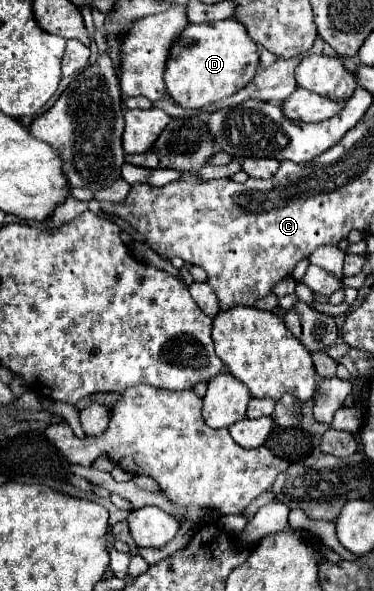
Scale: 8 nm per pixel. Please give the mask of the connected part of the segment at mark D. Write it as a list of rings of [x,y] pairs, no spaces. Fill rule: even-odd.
[[[235,19],[187,25],[173,41],[165,65],[165,89],[179,107],[199,109],[235,95],[253,81],[259,65],[257,45]]]

